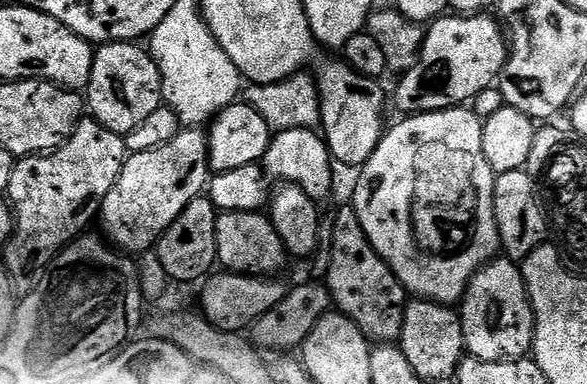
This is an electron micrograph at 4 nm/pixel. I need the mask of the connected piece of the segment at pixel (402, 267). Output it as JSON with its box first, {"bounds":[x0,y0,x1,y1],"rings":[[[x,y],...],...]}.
{"bounds":[351,106,501,305],"rings":[[[454,106],[443,108],[439,112],[418,112],[406,115],[394,128],[392,125],[381,137],[375,154],[371,154],[371,158],[360,169],[360,172],[361,177],[357,180],[357,193],[354,194],[351,204],[357,217],[361,219],[361,225],[367,238],[372,242],[373,249],[389,263],[389,267],[393,269],[397,279],[405,285],[410,293],[427,300],[435,300],[438,304],[456,305],[464,297],[473,276],[480,268],[484,268],[486,264],[490,263],[501,248],[501,231],[497,225],[497,215],[495,214],[497,176],[483,154],[482,117],[478,116],[476,111],[469,106]]]}

